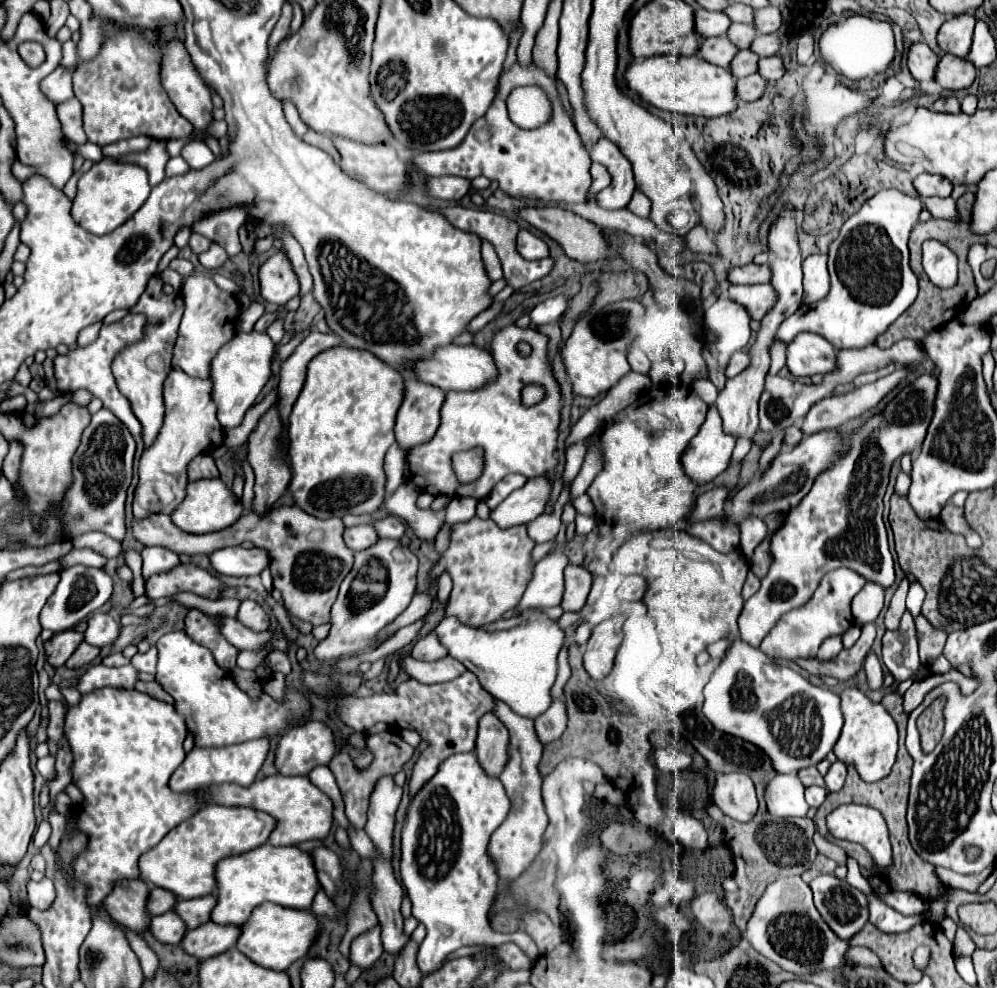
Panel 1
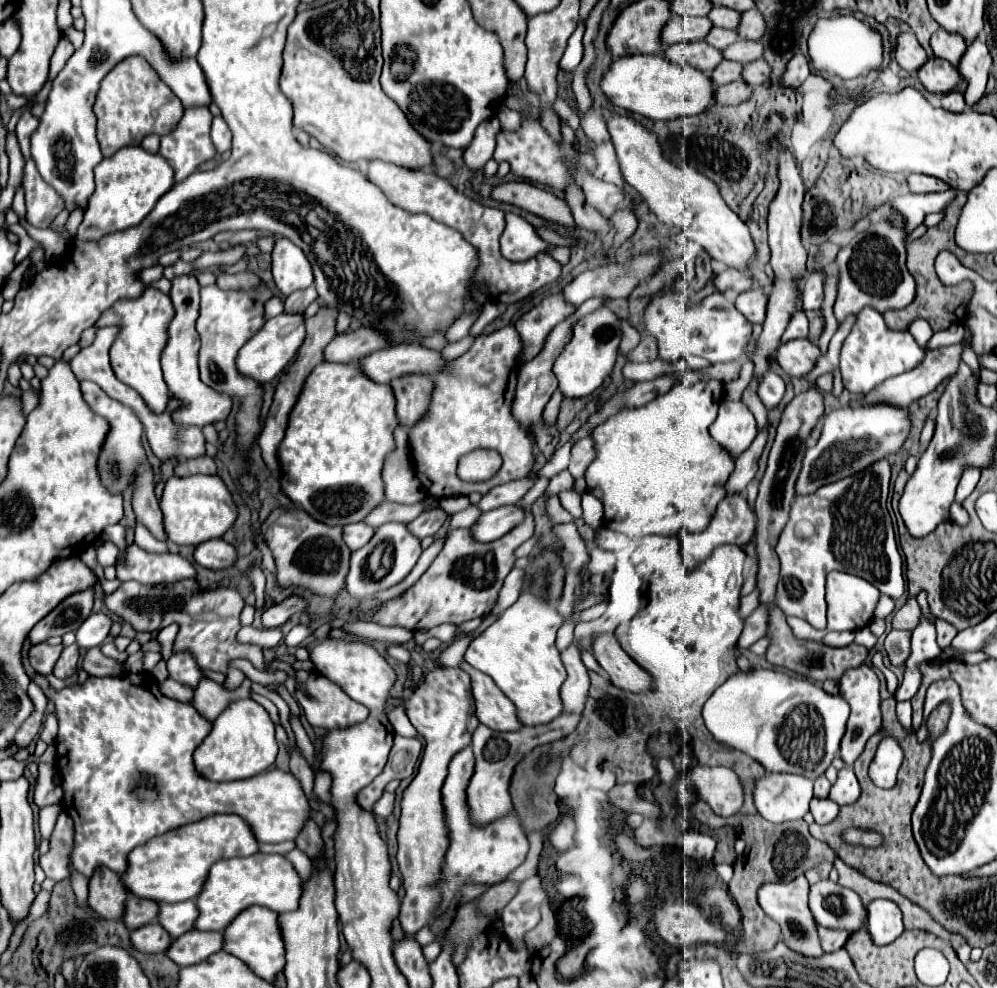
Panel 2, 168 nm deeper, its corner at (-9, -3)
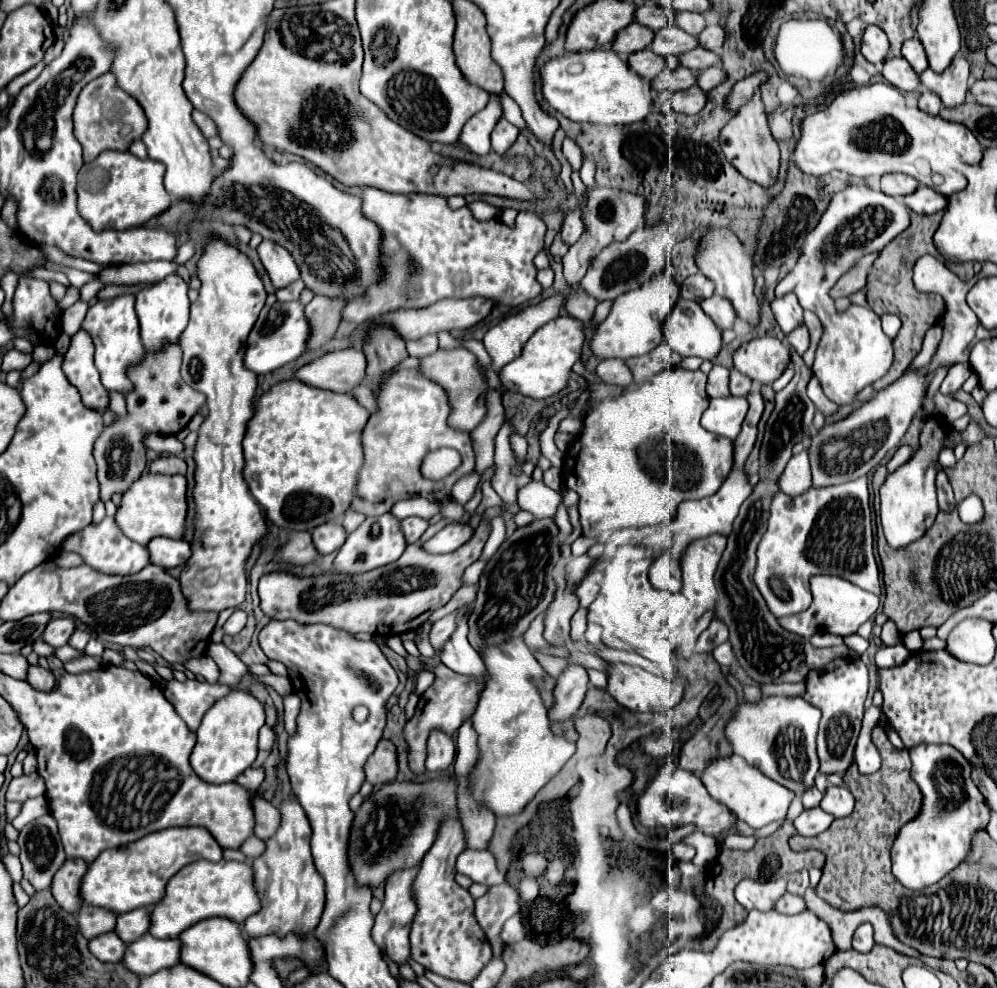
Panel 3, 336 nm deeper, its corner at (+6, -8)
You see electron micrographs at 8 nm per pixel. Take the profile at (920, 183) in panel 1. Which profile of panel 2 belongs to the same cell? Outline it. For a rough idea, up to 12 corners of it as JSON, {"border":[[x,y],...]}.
{"border":[[908,175],[912,193],[934,193],[950,189],[928,175]]}

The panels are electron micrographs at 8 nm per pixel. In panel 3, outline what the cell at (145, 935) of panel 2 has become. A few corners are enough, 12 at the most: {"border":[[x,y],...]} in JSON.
{"border":[[115,932],[89,942],[89,950],[101,962],[121,962],[125,942]]}

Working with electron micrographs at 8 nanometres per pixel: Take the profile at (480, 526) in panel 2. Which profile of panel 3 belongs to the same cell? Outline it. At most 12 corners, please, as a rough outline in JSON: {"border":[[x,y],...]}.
{"border":[[447,524],[423,548],[449,554],[473,536],[469,524]]}

